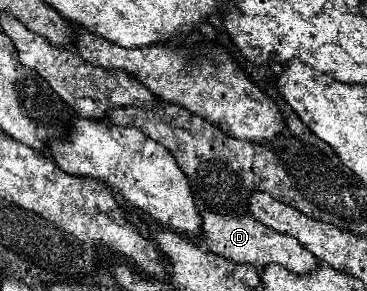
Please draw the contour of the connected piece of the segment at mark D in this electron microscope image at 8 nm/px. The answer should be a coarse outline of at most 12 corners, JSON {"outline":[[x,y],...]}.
{"outline":[[200,211],[212,253],[308,275],[320,261],[250,213]]}

